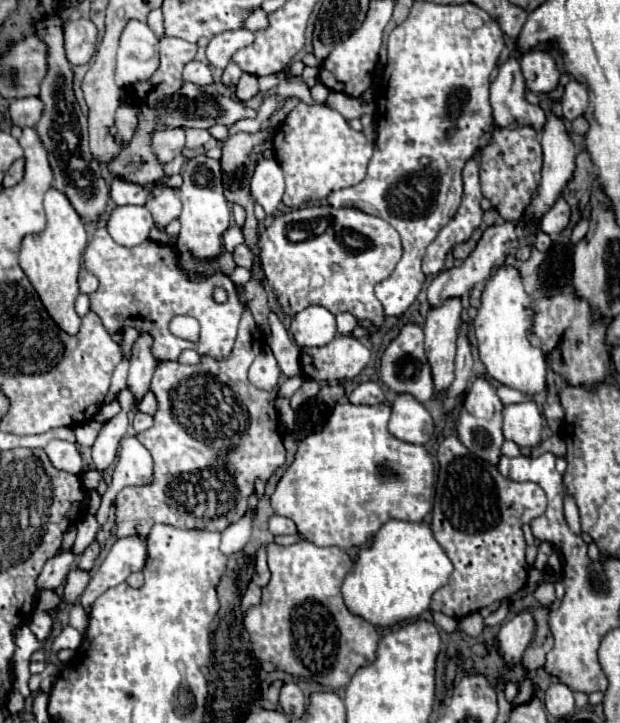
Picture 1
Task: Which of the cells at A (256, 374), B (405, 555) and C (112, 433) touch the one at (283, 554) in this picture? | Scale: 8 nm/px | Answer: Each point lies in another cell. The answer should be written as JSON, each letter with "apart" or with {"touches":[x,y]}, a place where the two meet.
{"A":"apart","B":{"touches":[346,605]},"C":"apart"}

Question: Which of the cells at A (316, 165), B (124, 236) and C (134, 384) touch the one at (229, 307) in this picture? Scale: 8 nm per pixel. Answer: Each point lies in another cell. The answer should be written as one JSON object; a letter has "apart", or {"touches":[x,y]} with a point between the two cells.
{"A":"apart","B":{"touches":[120,244]},"C":{"touches":[152,343]}}

